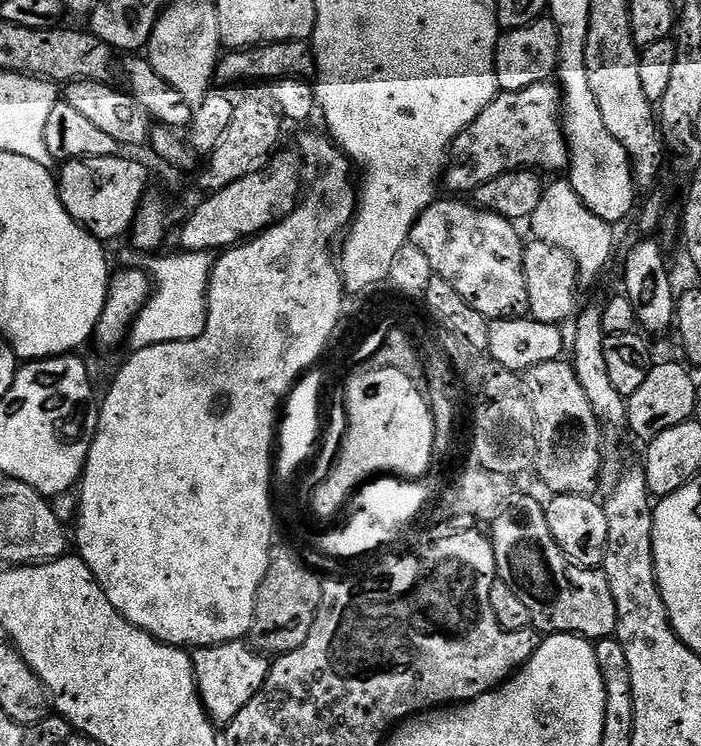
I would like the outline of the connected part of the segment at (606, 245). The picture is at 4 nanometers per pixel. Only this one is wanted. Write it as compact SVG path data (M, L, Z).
M567 179L557 180L560 180L557 184L549 183L545 187L542 202L538 202L538 210L534 210L530 221L533 232L531 235L550 246L558 246L558 250L566 250L566 254L570 254L570 258L574 258L576 263L579 287L588 288L603 274L604 267L612 256L614 228L585 206Z

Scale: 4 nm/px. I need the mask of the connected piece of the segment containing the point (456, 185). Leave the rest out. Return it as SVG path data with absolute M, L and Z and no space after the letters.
M545 82L526 86L526 90L496 95L490 106L454 138L442 184L452 191L449 193L472 194L478 186L490 182L490 178L498 178L498 174L521 170L563 173L567 166L568 141L562 127L562 97L555 83Z

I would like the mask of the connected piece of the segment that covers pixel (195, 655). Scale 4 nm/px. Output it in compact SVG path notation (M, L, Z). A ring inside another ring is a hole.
M231 640L228 644L215 644L209 648L198 648L191 653L192 668L196 672L196 690L200 693L200 700L204 709L208 711L208 718L217 726L227 726L238 718L238 714L262 690L268 677L270 660L267 655L261 654L252 647L251 643L244 640Z

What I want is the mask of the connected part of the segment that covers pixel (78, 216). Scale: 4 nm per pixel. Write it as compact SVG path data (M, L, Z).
M126 156L70 160L58 172L60 197L66 210L101 242L116 240L131 229L140 203L149 191L147 170L138 161L127 160Z

